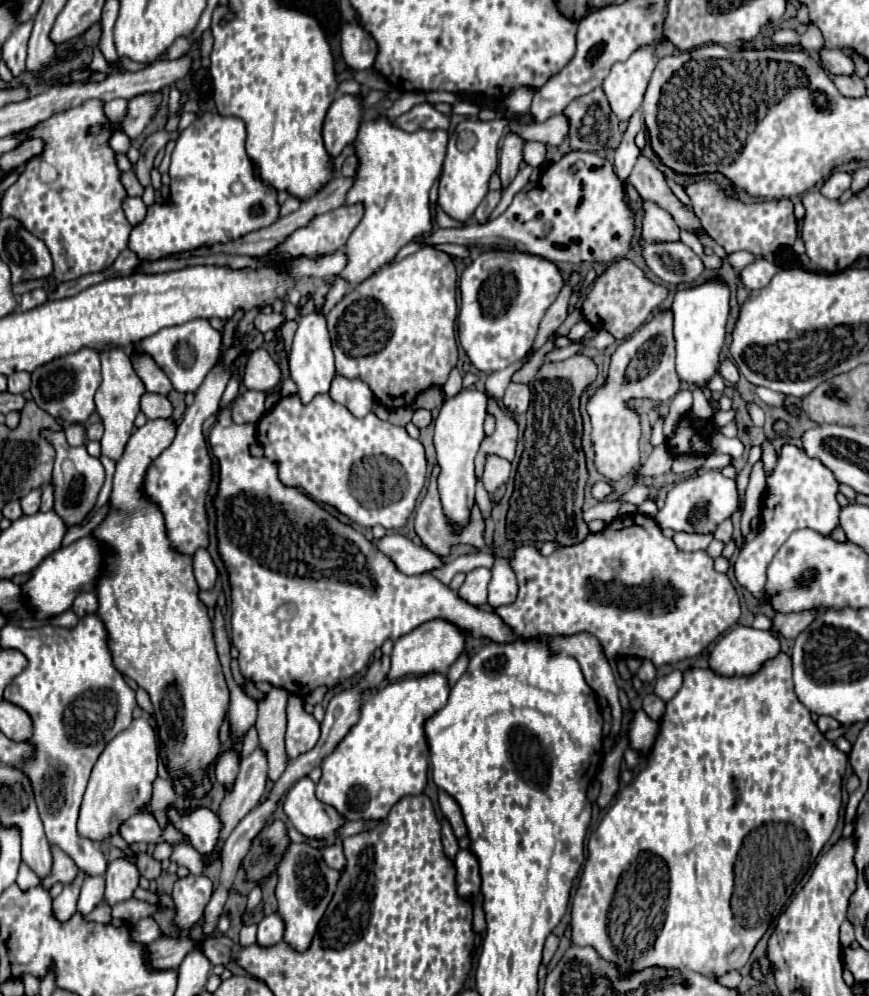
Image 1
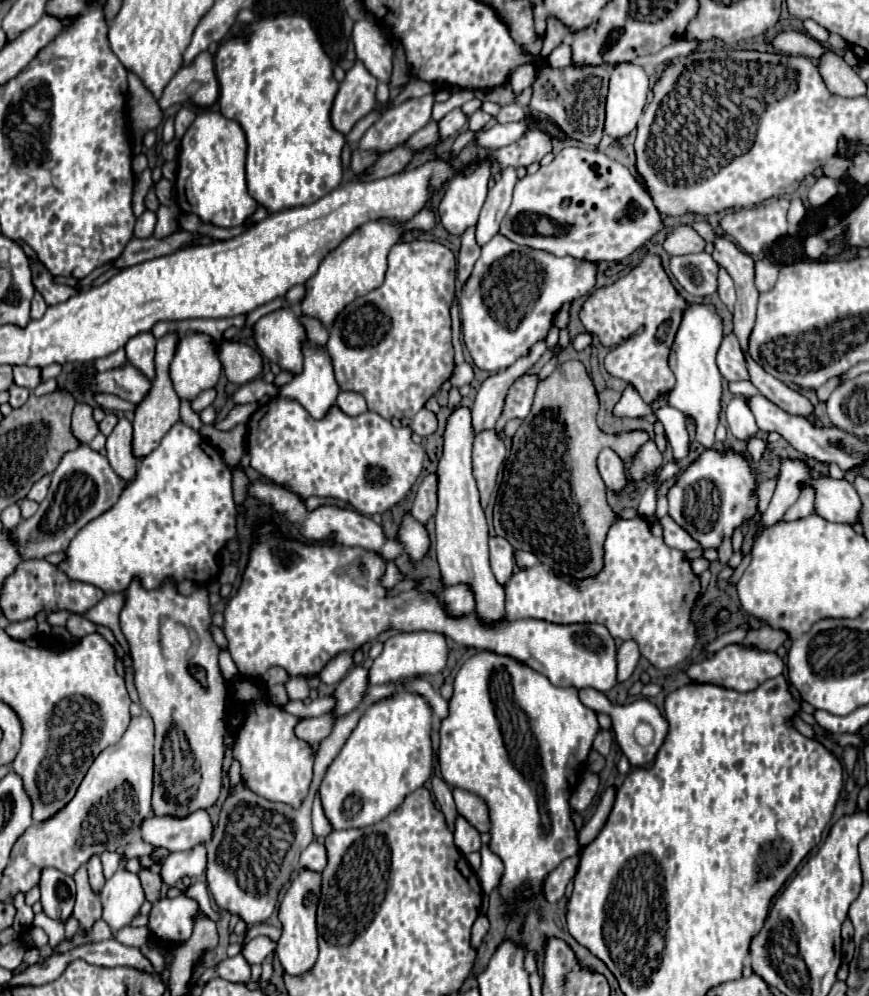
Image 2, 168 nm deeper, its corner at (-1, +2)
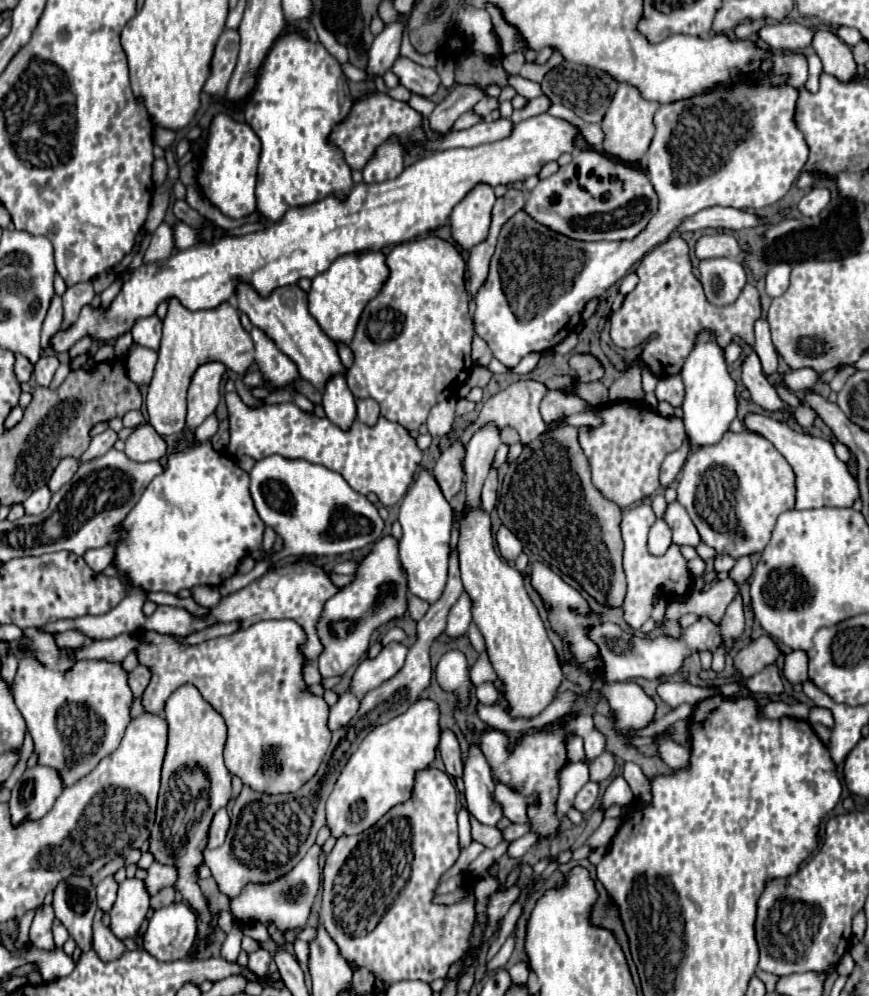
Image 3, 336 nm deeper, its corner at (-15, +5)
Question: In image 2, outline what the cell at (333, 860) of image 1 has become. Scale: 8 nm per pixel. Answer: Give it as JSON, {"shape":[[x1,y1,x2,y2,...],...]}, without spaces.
{"shape":[[312,841,300,855,300,869,322,871,326,865,326,847,318,841]]}

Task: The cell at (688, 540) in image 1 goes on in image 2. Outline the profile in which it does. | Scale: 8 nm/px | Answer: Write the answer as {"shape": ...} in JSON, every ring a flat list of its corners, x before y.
{"shape":[[664,515,660,519,660,525,664,529,664,543,668,547,674,547,678,551,692,551,692,549,698,549,700,545,670,517,670,515]]}

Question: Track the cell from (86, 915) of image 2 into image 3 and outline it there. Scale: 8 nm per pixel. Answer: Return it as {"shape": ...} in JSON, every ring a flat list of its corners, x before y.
{"shape":[[98,910,96,916,94,916,94,934,92,934,92,948,100,954,100,958,104,960,112,960,112,958,118,958,126,948,124,944,112,934,112,930,108,926,104,926,102,918,104,918,104,910]]}

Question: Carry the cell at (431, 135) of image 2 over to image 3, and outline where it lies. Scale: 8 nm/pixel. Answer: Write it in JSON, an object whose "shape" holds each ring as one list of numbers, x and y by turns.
{"shape":[[466,112,454,122,452,130,466,130,466,128,472,128,476,122,480,122,480,118,476,118,476,114,472,114,472,112]]}

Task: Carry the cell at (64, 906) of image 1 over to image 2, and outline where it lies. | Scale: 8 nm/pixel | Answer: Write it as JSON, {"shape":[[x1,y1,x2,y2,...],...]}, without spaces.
{"shape":[[38,913,38,915,34,917,34,925,42,927,42,929,46,931,46,935,48,935,48,945,50,945,50,947,56,947,56,945,60,945,60,943,64,941,64,925,62,925,60,921,54,921,54,919,46,917,44,913]]}

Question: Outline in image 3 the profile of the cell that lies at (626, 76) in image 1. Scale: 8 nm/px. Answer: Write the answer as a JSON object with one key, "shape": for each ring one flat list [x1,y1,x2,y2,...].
{"shape":[[622,82,610,102,610,108,602,120,602,130,606,134,604,140,604,152,610,156,618,156,624,162,638,162,642,158,642,154,648,150,652,136,654,136,654,124,652,124,652,116,658,110,658,102,650,102,644,100,640,90,628,82]]}

